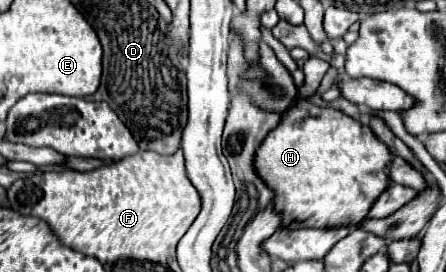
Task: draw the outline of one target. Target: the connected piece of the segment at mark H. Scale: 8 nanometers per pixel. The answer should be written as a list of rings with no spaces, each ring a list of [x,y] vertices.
[[[306,99],[294,101],[274,131],[266,135],[254,155],[256,175],[274,191],[274,211],[282,215],[284,227],[356,227],[366,219],[370,203],[388,187],[388,163],[392,153],[370,131],[368,125],[356,121],[336,109],[318,107]]]

